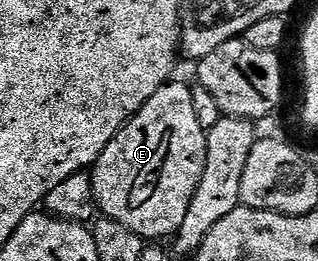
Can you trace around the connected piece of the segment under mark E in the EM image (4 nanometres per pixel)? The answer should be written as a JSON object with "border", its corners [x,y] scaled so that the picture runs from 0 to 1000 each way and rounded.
{"border":[[[557,314],[519,318],[500,341],[500,356],[487,356],[487,372],[475,372],[475,387],[462,387],[462,402],[450,402],[450,418],[437,418],[437,433],[425,433],[425,448],[412,448],[412,464],[393,471],[393,490],[349,536],[336,556],[336,571],[324,571],[324,586],[286,644],[308,812],[327,835],[358,839],[374,862],[399,862],[428,900],[440,900],[459,923],[519,923],[506,916],[525,912],[522,920],[528,920],[535,908],[553,904],[563,862],[575,862],[575,831],[588,831],[601,755],[613,755],[613,739],[626,724],[626,693],[638,678],[638,648],[651,632],[651,510],[638,494],[638,479],[626,479],[626,460],[613,448],[613,414],[607,414],[601,391],[607,333],[597,322]]]}

